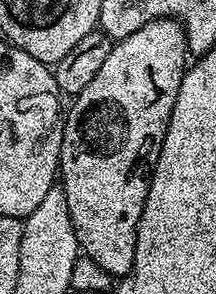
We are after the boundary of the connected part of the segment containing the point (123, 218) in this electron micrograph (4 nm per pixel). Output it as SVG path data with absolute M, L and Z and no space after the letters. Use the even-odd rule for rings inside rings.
M168 16L147 22L147 26L135 30L135 34L127 34L127 38L114 43L99 74L95 74L94 80L72 97L70 108L68 105L64 117L59 186L67 194L78 249L84 259L107 270L110 278L128 277L133 271L135 238L139 218L147 202L149 179L153 177L153 167L157 165L163 138L171 122L171 110L175 110L175 98L179 98L179 86L185 77L190 56L185 27L178 20Z

